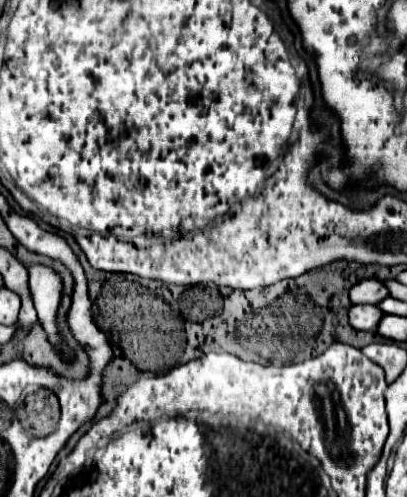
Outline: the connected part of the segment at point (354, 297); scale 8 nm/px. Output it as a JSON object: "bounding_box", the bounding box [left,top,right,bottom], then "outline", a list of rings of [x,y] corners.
{"bounding_box":[349,280,389,304],"outline":[[[361,280],[349,292],[353,304],[377,304],[389,296],[387,286],[381,280]]]}

